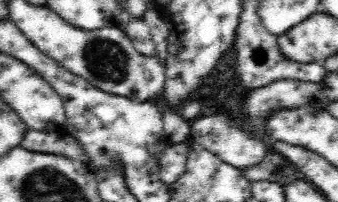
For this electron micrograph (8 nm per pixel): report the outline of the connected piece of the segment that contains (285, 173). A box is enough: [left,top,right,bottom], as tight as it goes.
[241,151,302,186]

